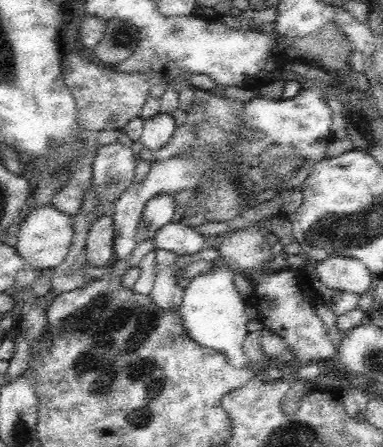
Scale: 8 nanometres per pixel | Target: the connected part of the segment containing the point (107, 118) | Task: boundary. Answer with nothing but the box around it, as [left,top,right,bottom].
[63,51,153,133]

